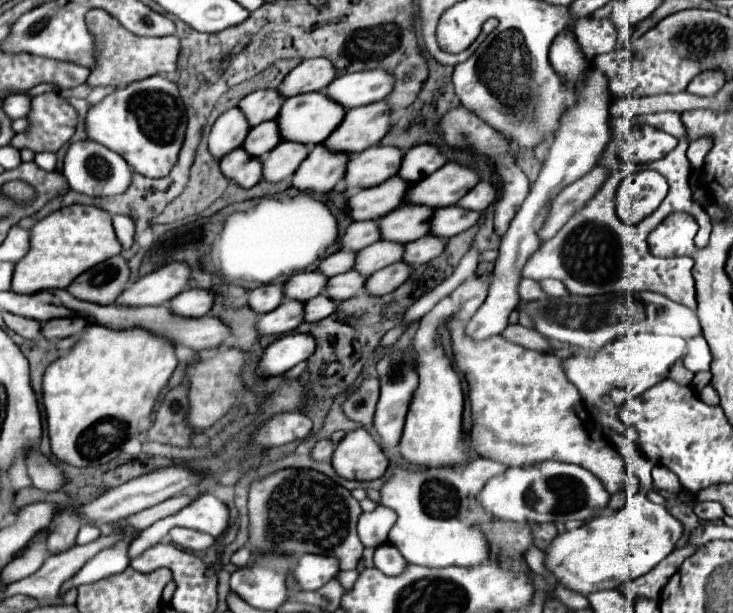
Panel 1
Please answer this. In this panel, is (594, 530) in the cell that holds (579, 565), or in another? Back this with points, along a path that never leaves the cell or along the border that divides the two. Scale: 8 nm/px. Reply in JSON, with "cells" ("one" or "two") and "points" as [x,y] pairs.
{"cells":"one","points":[[593,551]]}

